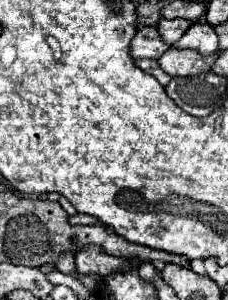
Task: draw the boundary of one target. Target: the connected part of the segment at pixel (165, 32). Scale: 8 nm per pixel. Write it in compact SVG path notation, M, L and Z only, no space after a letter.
M162 18L162 20L158 22L158 32L162 32L162 40L172 46L172 44L176 44L176 42L180 40L180 36L184 34L184 30L190 28L190 24L192 24L192 22L182 20L182 18L174 18L174 20Z

